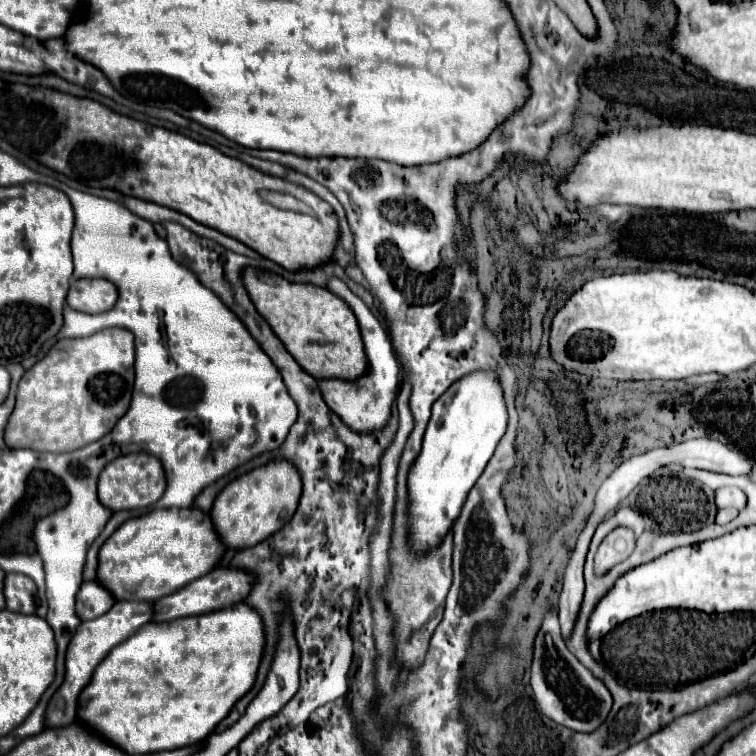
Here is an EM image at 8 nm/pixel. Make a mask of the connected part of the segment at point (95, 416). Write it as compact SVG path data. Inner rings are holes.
M105 328L87 338L63 338L29 368L17 390L17 402L5 428L5 444L9 448L31 448L37 452L73 452L103 438L117 420L127 412L133 392L133 334L125 328Z

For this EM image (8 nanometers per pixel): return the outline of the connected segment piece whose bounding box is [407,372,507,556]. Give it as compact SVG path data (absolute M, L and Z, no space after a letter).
M475 372L469 374L457 384L449 388L435 404L433 404L433 416L429 420L429 426L425 430L423 438L423 448L417 460L411 464L411 470L407 474L407 540L409 548L417 556L425 556L431 550L439 548L451 528L455 526L457 518L461 516L461 510L465 506L465 500L477 482L477 478L483 474L489 458L495 452L497 442L505 434L507 426L507 410L505 410L505 400L503 392L499 386L499 380L493 372Z

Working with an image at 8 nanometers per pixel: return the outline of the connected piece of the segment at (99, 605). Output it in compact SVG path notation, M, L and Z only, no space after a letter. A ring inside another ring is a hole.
M85 582L81 592L77 592L77 616L81 620L93 620L105 614L115 600L107 590L103 590L97 582Z

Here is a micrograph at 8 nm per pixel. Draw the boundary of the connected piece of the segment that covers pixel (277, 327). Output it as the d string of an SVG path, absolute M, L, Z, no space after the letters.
M253 268L243 270L243 286L249 298L265 322L273 328L275 336L283 340L287 352L309 372L319 378L345 378L355 380L367 368L367 358L363 352L363 342L355 314L339 296L327 288L315 284L289 282L273 272L257 272Z

